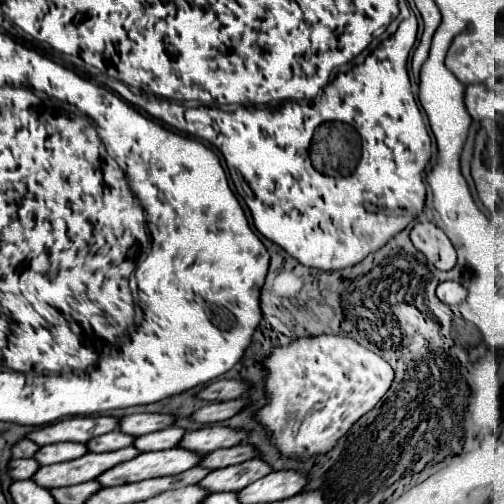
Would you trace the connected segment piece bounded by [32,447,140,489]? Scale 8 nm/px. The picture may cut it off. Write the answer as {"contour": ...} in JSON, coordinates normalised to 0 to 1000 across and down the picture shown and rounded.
{"contour":[[[246,887],[234,895],[218,895],[218,899],[171,899],[159,911],[139,911],[131,919],[83,923],[67,938],[63,954],[91,970],[135,966],[135,962],[183,954],[210,931],[218,931],[234,919],[246,919],[254,911],[266,911],[270,903],[278,903],[278,895],[266,887]]]}

